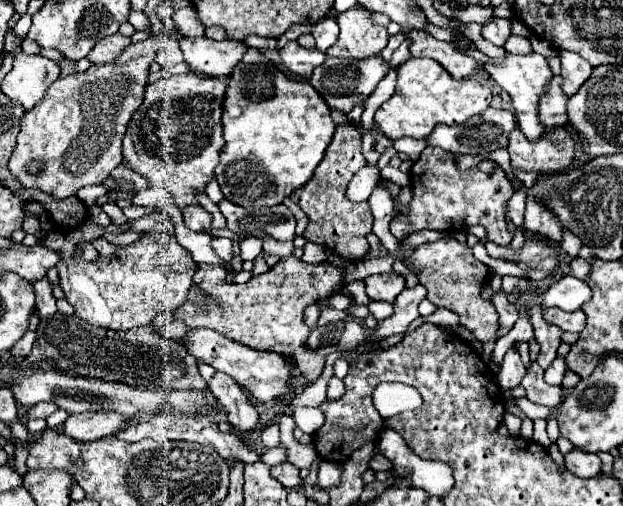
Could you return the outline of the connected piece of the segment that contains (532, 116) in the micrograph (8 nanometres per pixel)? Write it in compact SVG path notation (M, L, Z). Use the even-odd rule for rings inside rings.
M508 54L506 58L490 58L484 64L484 70L490 74L490 78L498 86L502 86L510 94L512 106L514 106L514 112L518 118L518 128L524 132L524 136L528 140L538 140L544 132L544 126L538 120L538 100L544 92L544 84L548 84L552 78L552 72L548 68L546 58L540 54L526 54L526 56Z

